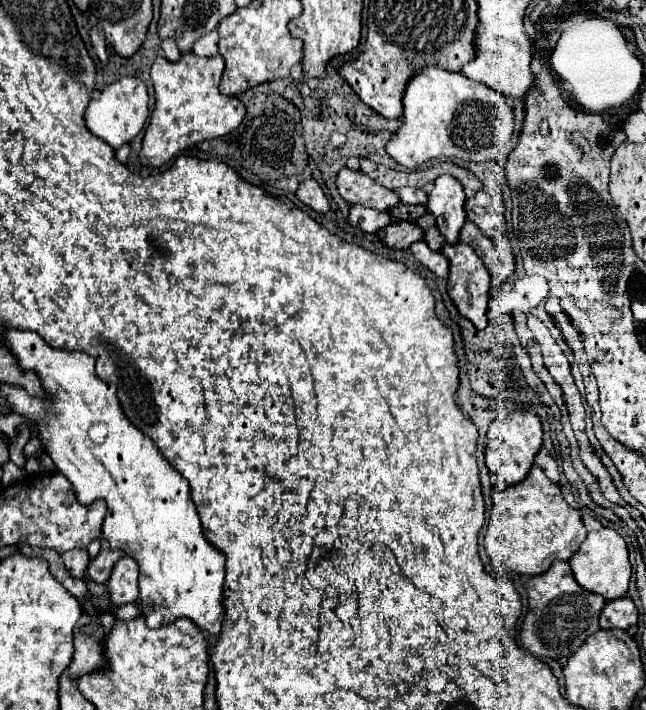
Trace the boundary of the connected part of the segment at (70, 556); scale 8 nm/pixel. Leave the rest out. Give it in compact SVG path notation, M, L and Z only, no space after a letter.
M71 550L63 554L65 560L65 568L69 570L69 574L73 578L85 578L85 570L89 564L89 554L87 550Z

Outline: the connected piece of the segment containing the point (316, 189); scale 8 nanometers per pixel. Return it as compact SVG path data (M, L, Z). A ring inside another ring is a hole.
M311 178L311 180L305 180L305 182L299 186L297 198L299 198L305 206L313 208L313 210L319 212L319 214L327 214L327 212L329 212L329 202L327 202L327 198L325 198L325 194L323 194L323 188L321 188L313 178Z

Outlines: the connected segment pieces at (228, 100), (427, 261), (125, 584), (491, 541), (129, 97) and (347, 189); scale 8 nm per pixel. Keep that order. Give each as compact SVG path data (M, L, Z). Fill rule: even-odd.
M187 52L187 54L181 56L179 62L169 62L163 56L155 58L155 62L151 66L151 82L153 82L153 88L155 88L155 110L153 110L149 126L145 130L143 148L141 148L141 154L139 154L139 162L143 166L163 166L173 156L177 156L181 150L185 150L193 144L199 144L203 140L225 136L243 122L245 106L239 102L239 98L223 96L219 92L219 80L221 80L223 68L225 68L225 62L223 62L221 56L201 58L201 56L195 56L193 52Z
M421 240L421 242L415 242L415 244L411 246L411 254L413 254L423 266L427 266L431 272L435 272L439 278L447 278L447 274L449 274L447 258L445 258L441 252L433 252L423 240Z
M123 556L115 564L115 568L109 576L109 582L107 582L113 604L123 606L123 604L129 604L129 602L137 600L137 596L139 596L137 578L139 578L137 562L131 556Z
M533 466L523 482L503 491L494 489L491 499L493 510L484 535L484 547L497 568L525 576L543 574L553 560L569 562L587 536L581 514L565 502L561 488L553 484L539 466Z
M125 76L113 84L109 84L105 90L101 90L87 106L85 110L85 124L91 134L101 138L103 142L111 144L115 150L127 142L131 142L141 128L145 126L145 120L149 116L149 96L147 86L143 80Z
M343 168L337 174L337 190L349 204L361 204L375 210L389 210L399 204L399 198L391 190L379 186L363 172L353 172L349 168Z

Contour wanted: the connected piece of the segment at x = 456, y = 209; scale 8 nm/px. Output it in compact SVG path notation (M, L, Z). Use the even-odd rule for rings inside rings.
M441 176L435 180L429 192L427 210L435 216L439 232L449 244L459 242L461 226L465 224L465 192L453 176Z

